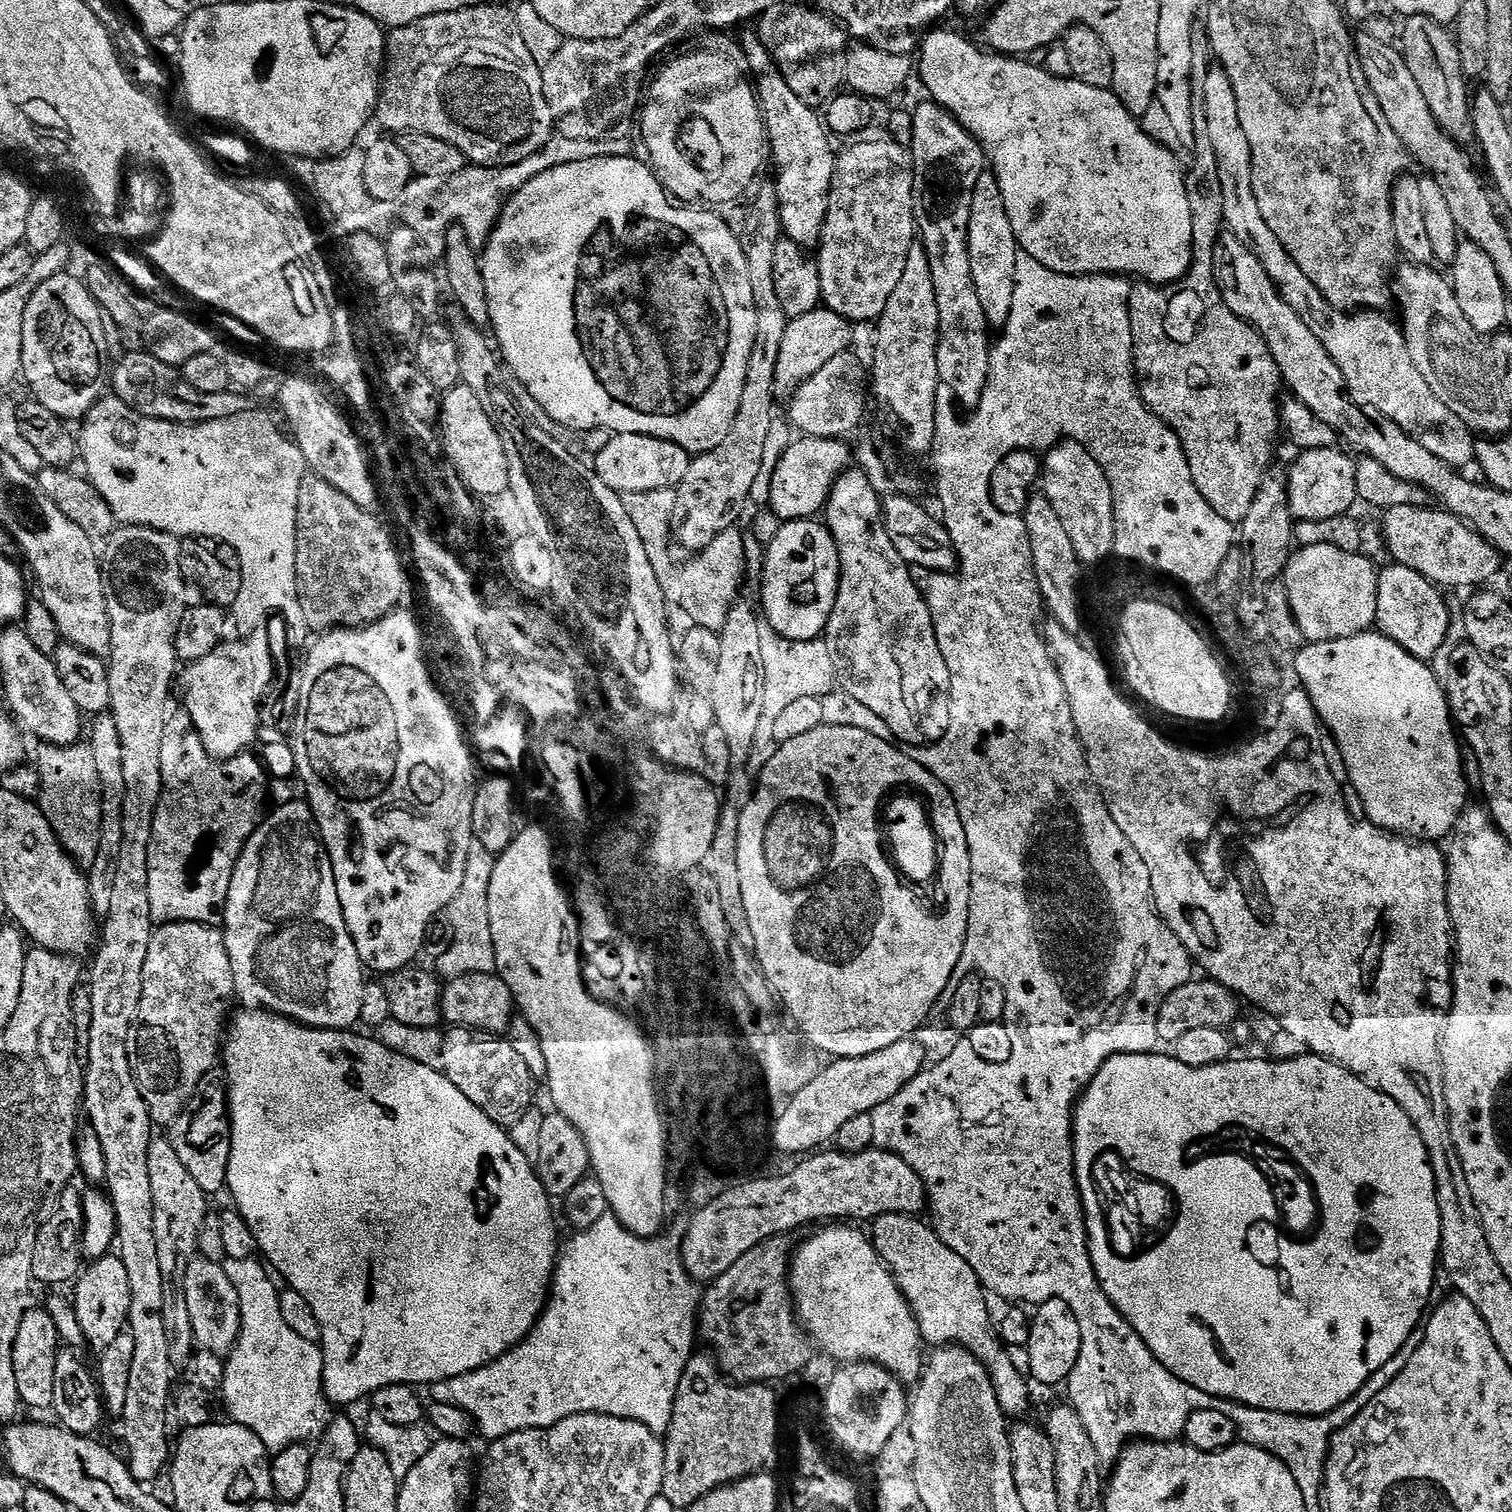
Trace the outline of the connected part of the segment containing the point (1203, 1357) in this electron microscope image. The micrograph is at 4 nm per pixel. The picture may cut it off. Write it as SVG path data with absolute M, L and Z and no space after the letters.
M1139 1052L1125 1056L1111 1056L1102 1066L1102 1070L1098 1070L1098 1074L1084 1089L1074 1113L1076 1185L1080 1188L1080 1200L1084 1204L1084 1222L1088 1226L1088 1249L1092 1255L1092 1265L1098 1282L1106 1298L1110 1298L1110 1302L1120 1311L1122 1318L1130 1322L1138 1338L1146 1342L1150 1354L1154 1354L1154 1358L1158 1358L1158 1362L1166 1366L1166 1370L1174 1374L1176 1379L1181 1380L1185 1386L1202 1390L1206 1394L1215 1396L1220 1402L1237 1400L1238 1403L1245 1404L1248 1408L1256 1408L1255 1410L1260 1412L1281 1412L1295 1416L1321 1416L1332 1412L1338 1406L1342 1406L1342 1402L1354 1398L1354 1394L1358 1394L1358 1390L1366 1386L1368 1379L1378 1370L1382 1370L1382 1366L1386 1366L1386 1362L1390 1362L1390 1358L1394 1358L1398 1350L1402 1350L1406 1338L1410 1338L1410 1334L1414 1334L1414 1330L1421 1327L1429 1311L1428 1299L1431 1298L1432 1287L1436 1284L1436 1272L1438 1276L1440 1215L1434 1186L1434 1170L1426 1154L1426 1142L1422 1142L1422 1134L1414 1130L1414 1122L1410 1122L1406 1110L1402 1110L1402 1106L1398 1106L1394 1098L1382 1094L1377 1088L1370 1086L1342 1065L1335 1064L1333 1060L1327 1060L1321 1056L1307 1054L1290 1061L1278 1061L1271 1058L1264 1058L1264 1060L1233 1058L1218 1066L1195 1068L1178 1062L1171 1054L1160 1055Z

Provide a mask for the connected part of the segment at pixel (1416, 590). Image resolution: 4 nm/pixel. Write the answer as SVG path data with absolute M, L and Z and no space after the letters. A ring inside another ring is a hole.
M1395 562L1389 568L1381 567L1378 572L1378 610L1375 627L1390 637L1402 650L1414 654L1414 658L1425 662L1440 652L1440 647L1448 640L1448 627L1452 620L1448 617L1445 593L1421 572L1410 570Z

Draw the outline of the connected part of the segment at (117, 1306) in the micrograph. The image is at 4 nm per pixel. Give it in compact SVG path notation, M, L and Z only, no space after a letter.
M119 1255L101 1256L99 1260L91 1261L81 1271L75 1281L75 1288L74 1303L78 1314L78 1326L82 1326L85 1345L89 1349L92 1347L93 1353L99 1354L128 1327L130 1278L126 1274L126 1266L122 1266Z

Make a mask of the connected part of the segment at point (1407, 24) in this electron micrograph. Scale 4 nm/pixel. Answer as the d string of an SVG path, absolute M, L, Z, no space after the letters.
M1409 16L1402 24L1402 51L1406 66L1410 66L1410 74L1414 74L1422 94L1426 94L1426 102L1436 121L1457 144L1468 146L1471 140L1477 139L1474 104L1470 92L1468 96L1468 84L1464 81L1466 73L1459 56L1457 37L1448 30L1445 25L1425 16Z

